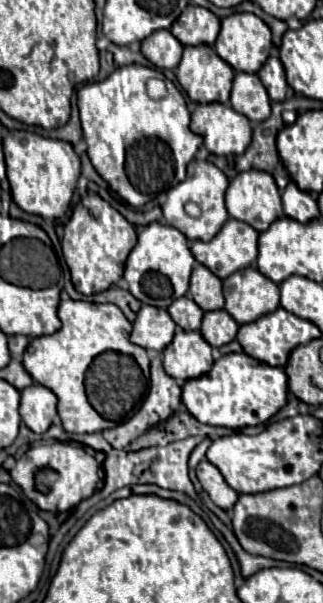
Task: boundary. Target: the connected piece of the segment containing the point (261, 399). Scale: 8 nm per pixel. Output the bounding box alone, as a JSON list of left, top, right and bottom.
[182,354,288,428]

